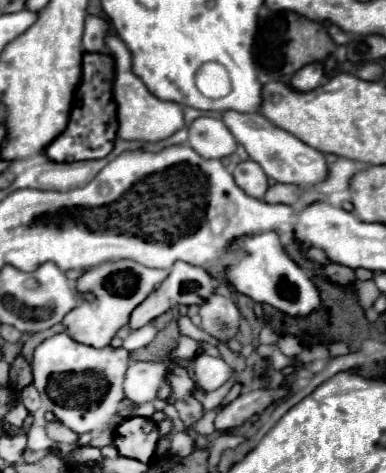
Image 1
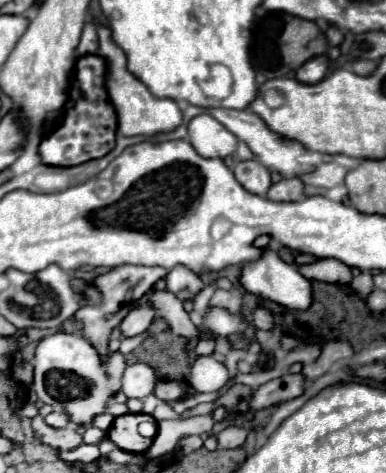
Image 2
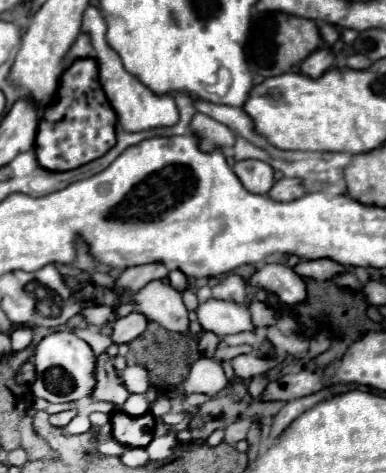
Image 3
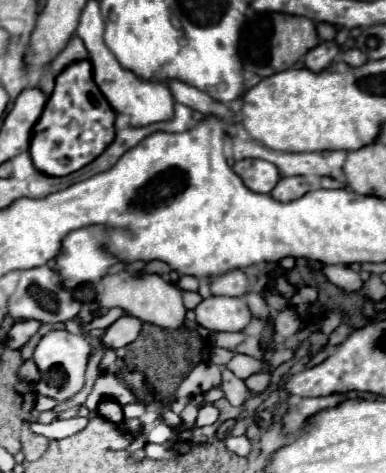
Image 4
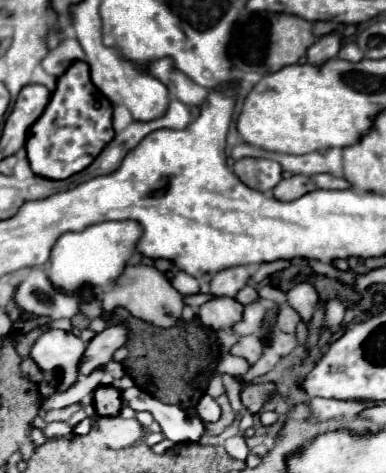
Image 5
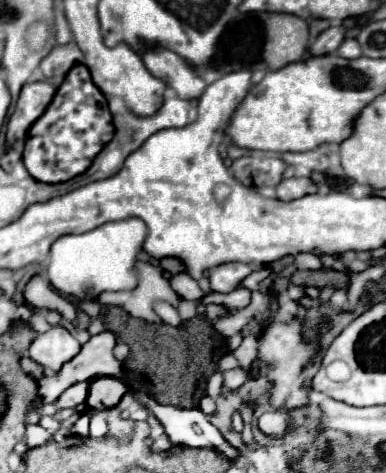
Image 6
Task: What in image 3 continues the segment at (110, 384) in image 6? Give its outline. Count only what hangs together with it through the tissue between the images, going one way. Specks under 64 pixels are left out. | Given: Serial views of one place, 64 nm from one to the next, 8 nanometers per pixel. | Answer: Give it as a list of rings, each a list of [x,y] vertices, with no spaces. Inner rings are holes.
[[[122,412],[112,414],[112,436],[118,444],[128,448],[146,448],[152,440],[152,434],[144,434],[142,428],[154,424],[152,414],[144,414],[140,418],[132,418]]]

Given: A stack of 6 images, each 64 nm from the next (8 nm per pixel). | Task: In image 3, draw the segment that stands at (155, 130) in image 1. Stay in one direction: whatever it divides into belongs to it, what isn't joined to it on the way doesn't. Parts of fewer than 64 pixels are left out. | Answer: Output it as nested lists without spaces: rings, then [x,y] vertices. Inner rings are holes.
[[[90,6],[84,12],[84,22],[82,22],[82,32],[88,32],[92,38],[92,46],[96,50],[96,60],[100,64],[100,84],[112,104],[112,108],[118,114],[118,120],[122,124],[122,128],[126,132],[142,132],[142,130],[150,130],[150,128],[166,128],[166,126],[174,126],[178,122],[178,108],[174,102],[172,94],[164,94],[164,96],[156,96],[148,86],[144,86],[136,76],[132,76],[130,72],[124,70],[122,60],[118,56],[116,50],[112,50],[106,42],[106,22],[102,18],[102,14],[98,12],[98,8]]]

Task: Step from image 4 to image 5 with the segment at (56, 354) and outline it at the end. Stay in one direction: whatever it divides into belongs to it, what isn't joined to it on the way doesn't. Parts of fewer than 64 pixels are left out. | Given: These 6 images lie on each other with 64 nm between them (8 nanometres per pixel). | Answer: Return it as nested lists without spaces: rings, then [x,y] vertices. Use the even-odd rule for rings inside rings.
[[[48,330],[36,340],[30,358],[40,366],[44,380],[62,388],[56,392],[64,392],[80,378],[78,368],[84,350],[86,342],[82,342],[76,334],[64,330]]]

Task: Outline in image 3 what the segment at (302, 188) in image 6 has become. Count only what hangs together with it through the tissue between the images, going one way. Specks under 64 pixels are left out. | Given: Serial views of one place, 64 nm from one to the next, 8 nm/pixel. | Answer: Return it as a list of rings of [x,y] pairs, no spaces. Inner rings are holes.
[[[280,178],[280,180],[270,188],[268,196],[270,196],[272,200],[278,200],[278,202],[290,202],[290,200],[302,198],[302,196],[304,196],[302,180],[298,180],[298,178]]]

